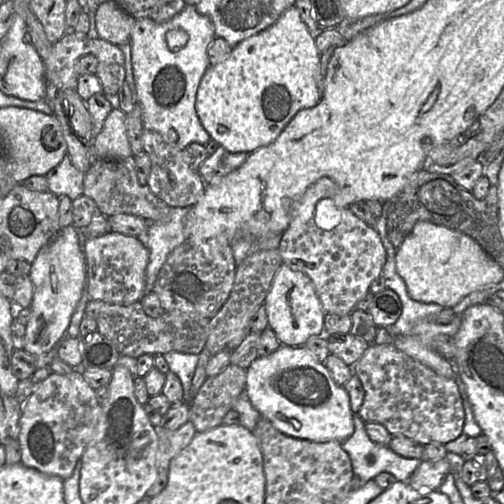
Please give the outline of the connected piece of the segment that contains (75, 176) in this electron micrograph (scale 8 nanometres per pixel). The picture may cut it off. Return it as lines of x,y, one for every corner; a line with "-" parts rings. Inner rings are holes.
68,154
46,174
46,178
49,192
58,197
68,196
75,200
83,195
85,173
73,165

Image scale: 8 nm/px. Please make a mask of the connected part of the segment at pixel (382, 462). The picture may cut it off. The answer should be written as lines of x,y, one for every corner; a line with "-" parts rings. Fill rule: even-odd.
357,414
353,422
354,433
341,442
341,446
350,457
355,478
366,483
379,473
387,472
397,481
408,481
422,460
404,458
387,446
373,442
365,430
365,421

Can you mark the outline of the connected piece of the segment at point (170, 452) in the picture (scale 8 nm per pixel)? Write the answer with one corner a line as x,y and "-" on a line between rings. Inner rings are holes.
188,420
176,430
156,427
158,449
156,455
157,478
148,489
146,497
153,498
167,485
170,463
193,439
197,433
194,424

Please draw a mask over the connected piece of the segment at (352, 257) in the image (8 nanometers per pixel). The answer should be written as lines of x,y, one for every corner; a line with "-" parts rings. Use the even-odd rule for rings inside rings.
324,177
308,187
307,192
292,210
292,219
288,228
282,233
278,251
283,263
292,270
306,274
313,282
316,293
326,313
349,315
357,302
368,292
371,283
382,273
386,262
386,251
376,230
355,216
349,207
341,209
340,221
331,230
319,228
315,222
316,204
324,198
333,198
337,193
336,183

